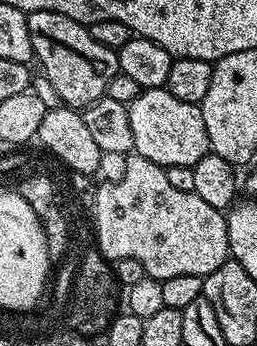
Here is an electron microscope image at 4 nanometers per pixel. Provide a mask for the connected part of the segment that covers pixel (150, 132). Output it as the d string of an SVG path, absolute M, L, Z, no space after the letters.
M164 87L160 89L144 89L139 97L129 105L132 119L132 139L134 153L163 167L192 167L204 155L210 152L208 131L204 131L204 115L201 108L192 103L184 103L184 99L176 99Z

